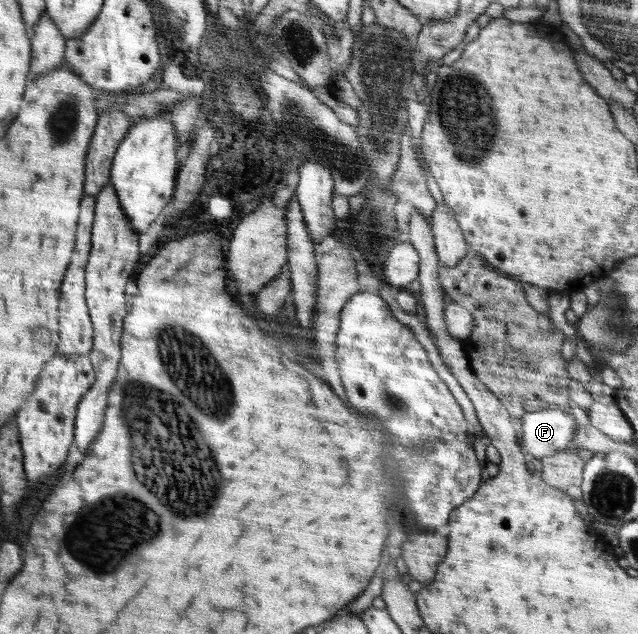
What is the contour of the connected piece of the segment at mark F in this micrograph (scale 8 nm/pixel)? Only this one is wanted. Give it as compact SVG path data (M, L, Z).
M559 406L530 411L523 415L521 421L523 440L519 449L534 462L563 450L576 433L574 416Z

